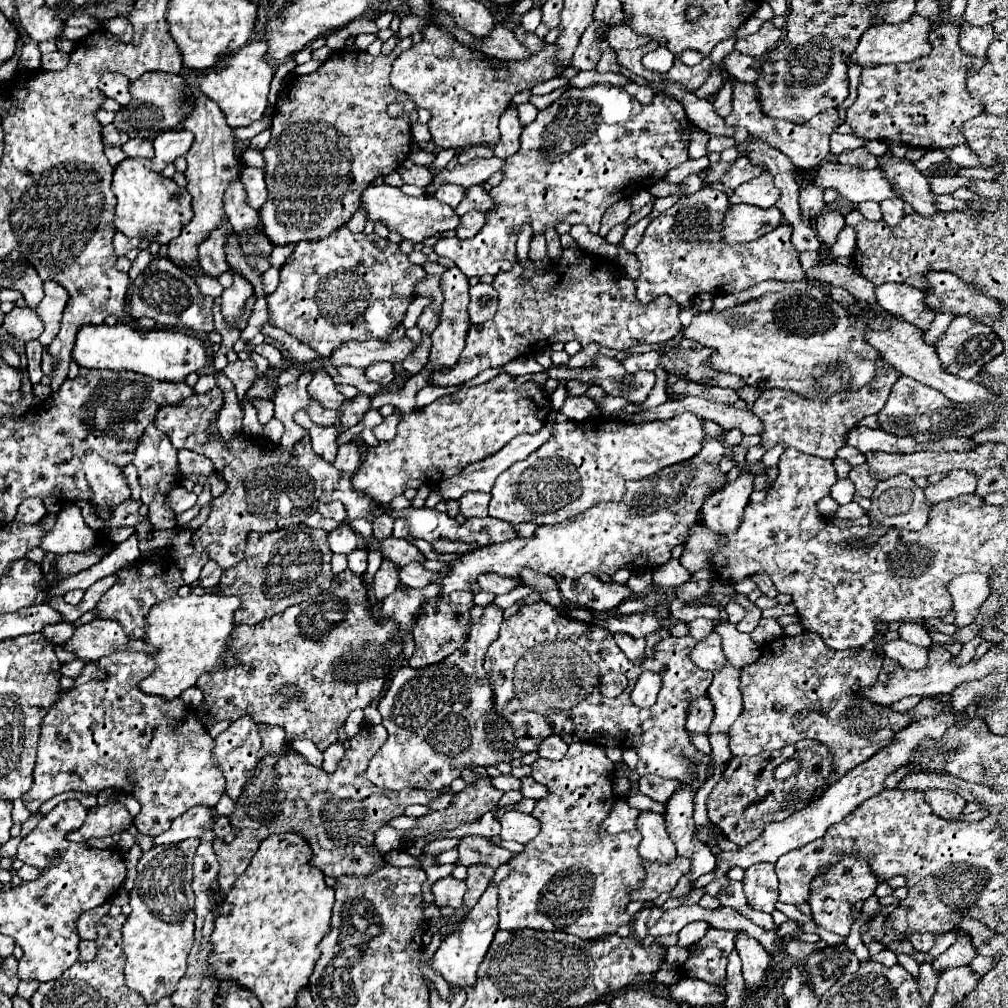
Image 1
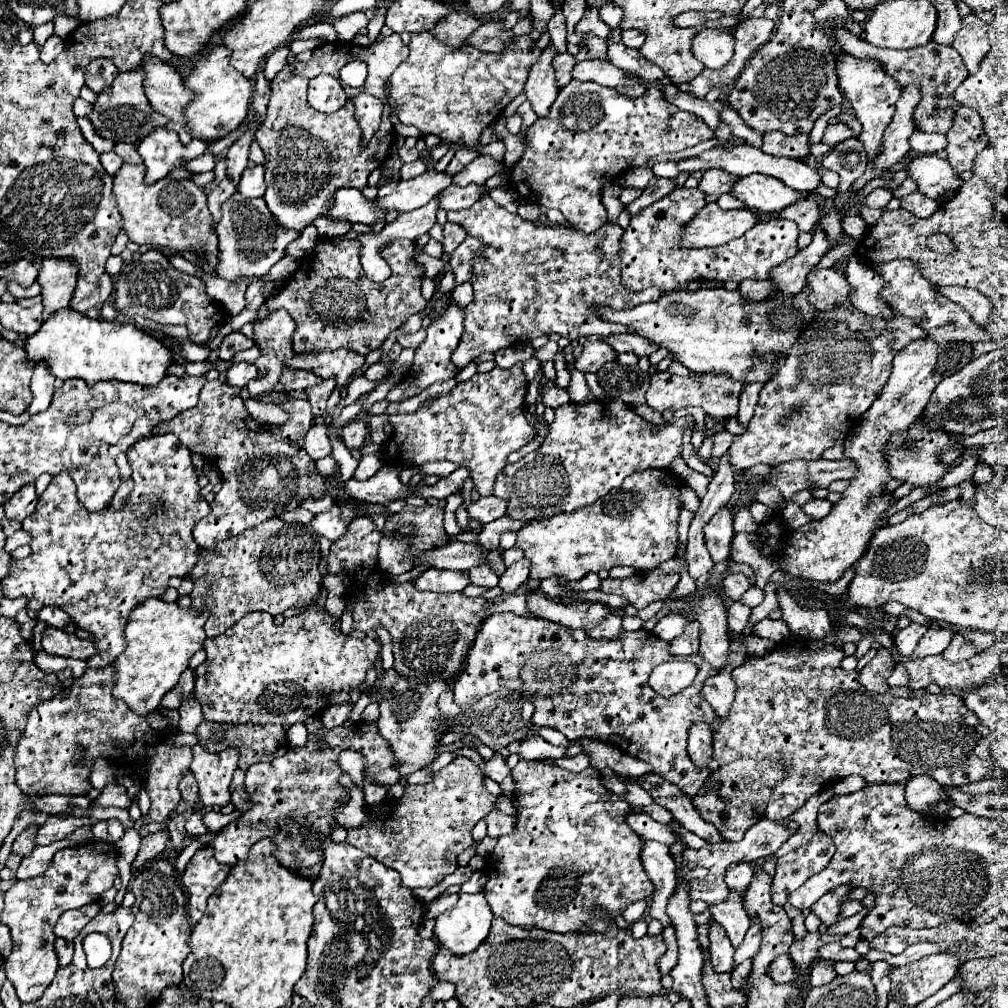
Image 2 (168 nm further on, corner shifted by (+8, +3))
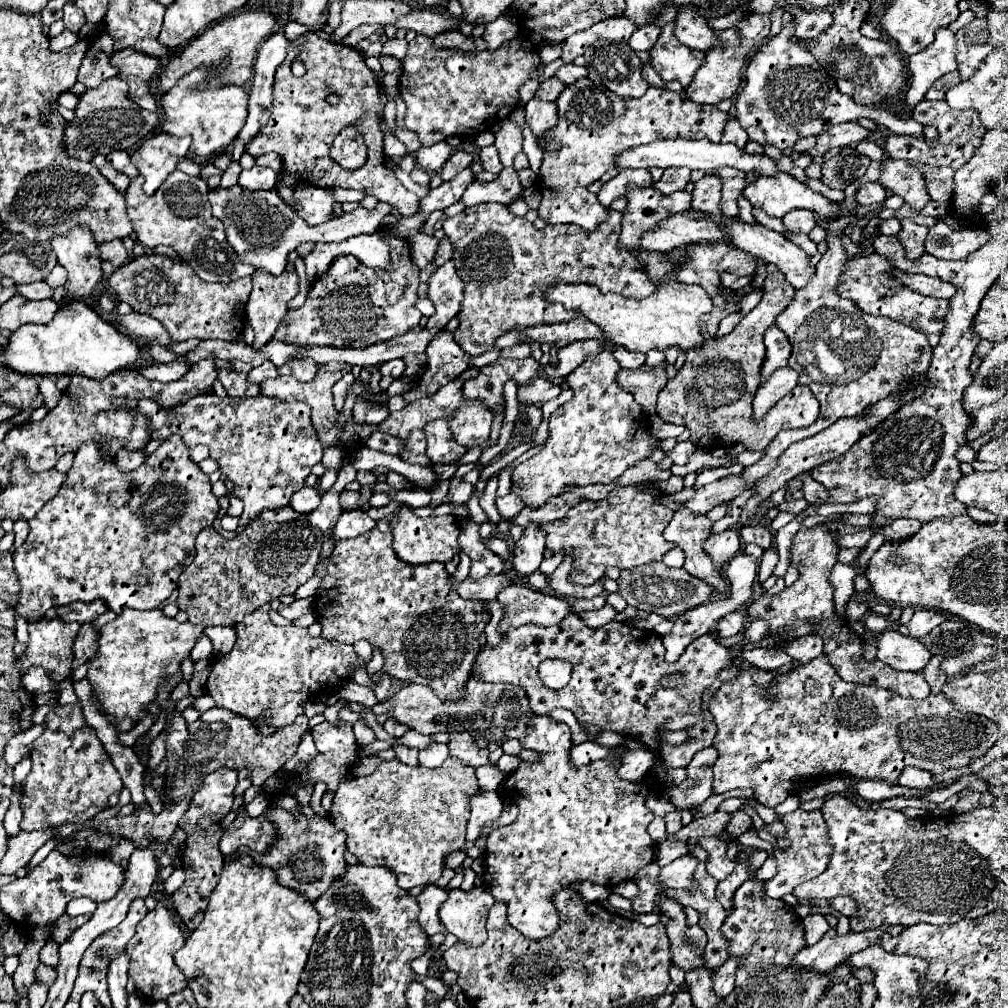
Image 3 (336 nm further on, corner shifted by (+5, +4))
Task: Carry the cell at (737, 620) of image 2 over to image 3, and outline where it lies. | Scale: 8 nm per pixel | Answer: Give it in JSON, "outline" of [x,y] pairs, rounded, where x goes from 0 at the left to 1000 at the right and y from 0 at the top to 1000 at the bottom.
{"outline":[[[729,605],[729,607],[723,607],[721,611],[717,611],[711,621],[709,621],[709,627],[713,633],[723,633],[723,631],[729,631],[731,627],[737,625],[737,619],[741,615],[741,609],[737,605]]]}

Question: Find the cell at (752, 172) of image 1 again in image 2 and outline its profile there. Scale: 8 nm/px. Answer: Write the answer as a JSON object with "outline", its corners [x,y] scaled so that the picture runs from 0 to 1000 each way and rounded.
{"outline":[[[704,168],[704,170],[700,170],[698,176],[694,178],[692,188],[700,193],[700,199],[702,199],[702,201],[704,201],[704,199],[712,199],[712,195],[714,195],[716,191],[722,191],[722,189],[726,188],[726,184],[728,184],[730,178],[732,178],[732,176],[722,174],[722,172],[716,170],[716,168]]]}

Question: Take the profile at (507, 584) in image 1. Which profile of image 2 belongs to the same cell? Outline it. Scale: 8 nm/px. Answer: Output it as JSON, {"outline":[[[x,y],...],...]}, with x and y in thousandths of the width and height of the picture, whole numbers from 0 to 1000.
{"outline":[[[482,561],[468,563],[468,564],[464,566],[464,570],[466,570],[466,576],[468,576],[470,580],[482,580],[482,582],[490,582],[492,570],[490,570],[490,566],[488,566],[486,563],[482,563]]]}

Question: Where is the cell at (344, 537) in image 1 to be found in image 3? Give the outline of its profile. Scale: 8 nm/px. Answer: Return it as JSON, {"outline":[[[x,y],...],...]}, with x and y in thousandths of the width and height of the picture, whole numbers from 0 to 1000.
{"outline":[[[344,460],[344,464],[346,464],[344,468],[340,468],[342,462],[338,464],[336,474],[334,474],[330,486],[326,486],[326,488],[322,488],[322,490],[318,492],[316,504],[313,504],[311,508],[305,510],[305,516],[307,516],[311,522],[314,522],[318,528],[330,526],[332,520],[334,520],[334,516],[336,516],[336,512],[340,510],[340,504],[338,504],[338,500],[336,500],[336,490],[338,490],[338,486],[346,480],[346,476],[348,476],[348,478],[352,476],[352,470],[354,470],[348,460]]]}

